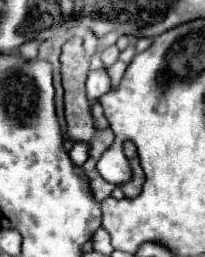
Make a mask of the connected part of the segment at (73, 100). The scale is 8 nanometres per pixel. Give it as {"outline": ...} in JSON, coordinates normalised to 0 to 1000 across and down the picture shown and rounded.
{"outline":[[[351,144],[312,167],[302,183],[302,214],[293,214],[293,284],[302,284],[302,339],[312,339],[312,455],[322,455],[322,518],[332,533],[361,549],[361,556],[429,556],[439,564],[439,588],[429,588],[429,619],[420,634],[400,642],[420,689],[429,689],[429,712],[439,712],[439,735],[449,735],[449,759],[468,782],[498,782],[507,767],[537,759],[537,743],[566,728],[556,712],[527,712],[507,704],[478,665],[468,665],[468,626],[488,619],[498,588],[517,588],[546,549],[556,549],[556,518],[537,494],[517,502],[478,502],[459,486],[459,455],[449,455],[449,432],[439,432],[439,409],[429,409],[429,377],[420,377],[420,300],[429,300],[429,268],[439,268],[439,245],[429,245],[429,214],[400,183],[400,152],[390,144]]]}

